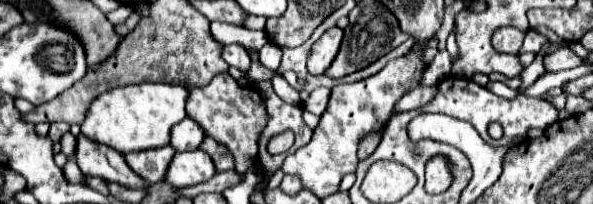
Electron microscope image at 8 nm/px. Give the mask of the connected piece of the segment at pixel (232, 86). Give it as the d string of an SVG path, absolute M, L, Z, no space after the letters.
M220 73L208 85L188 89L186 111L188 117L194 119L208 137L214 137L232 151L236 159L236 171L246 173L246 169L256 163L258 139L268 123L268 111L260 91L252 87L240 87L230 73Z

